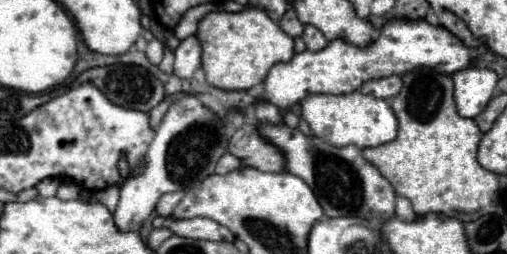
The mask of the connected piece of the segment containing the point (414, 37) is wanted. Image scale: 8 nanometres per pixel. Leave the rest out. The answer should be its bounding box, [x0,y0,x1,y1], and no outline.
[261,20,487,110]

